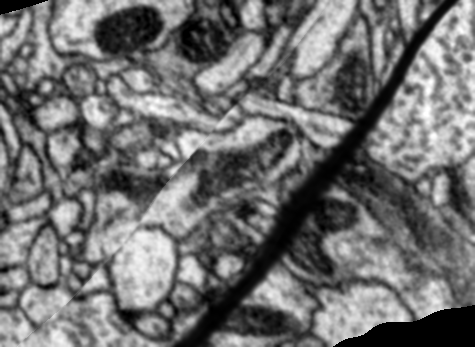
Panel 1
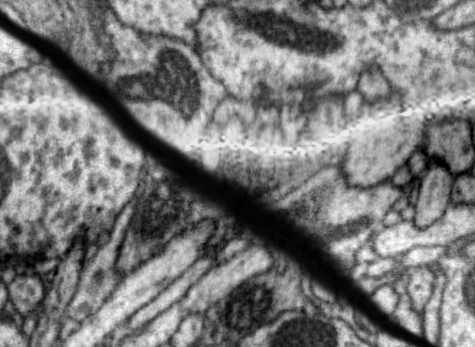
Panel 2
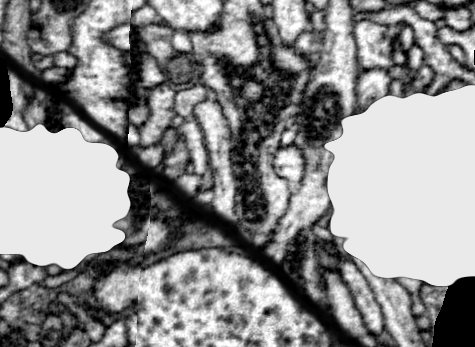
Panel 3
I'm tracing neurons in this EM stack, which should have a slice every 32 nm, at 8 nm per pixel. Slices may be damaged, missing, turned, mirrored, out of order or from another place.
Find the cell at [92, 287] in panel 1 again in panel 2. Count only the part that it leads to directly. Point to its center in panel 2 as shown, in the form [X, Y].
[453, 142]

